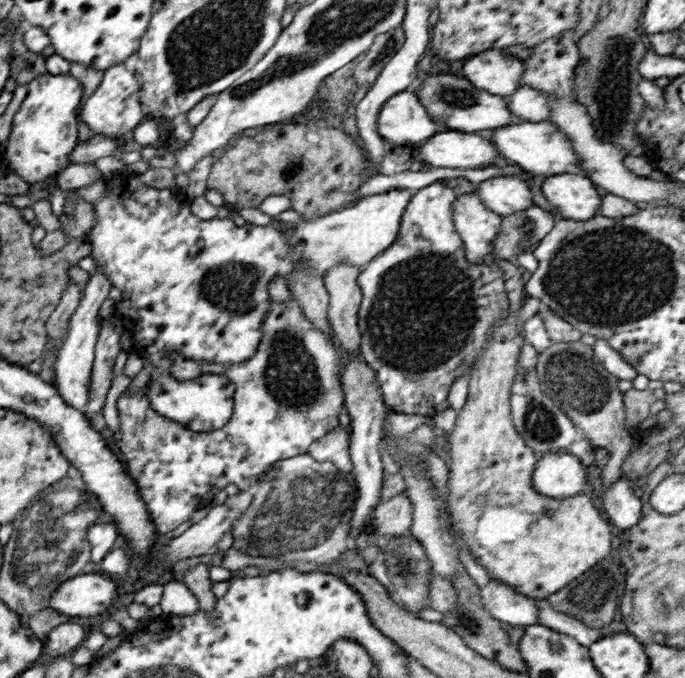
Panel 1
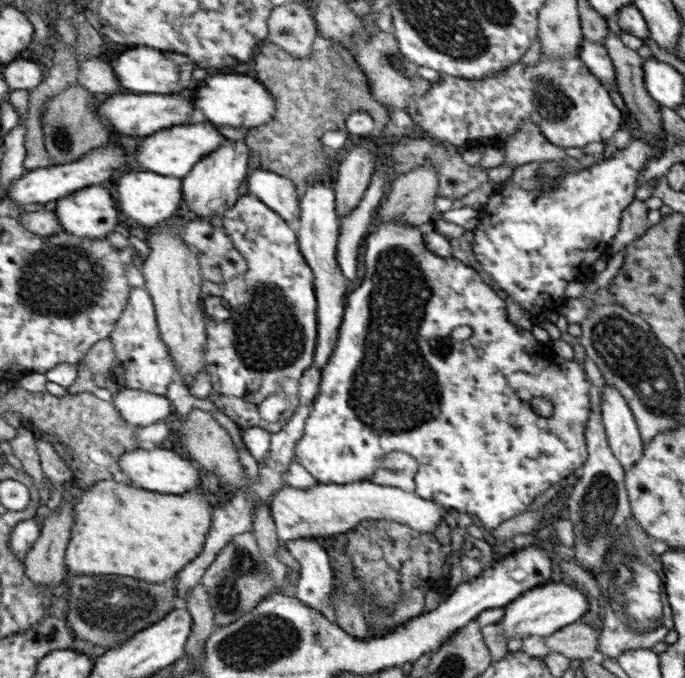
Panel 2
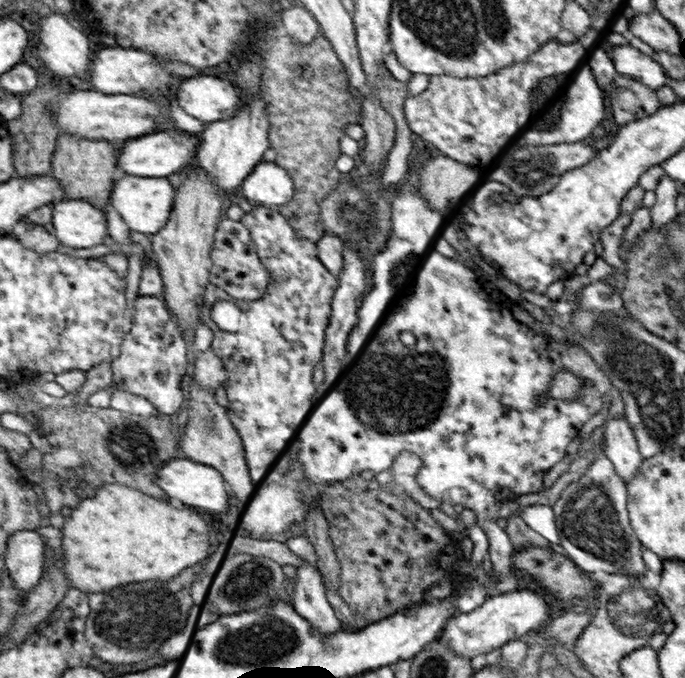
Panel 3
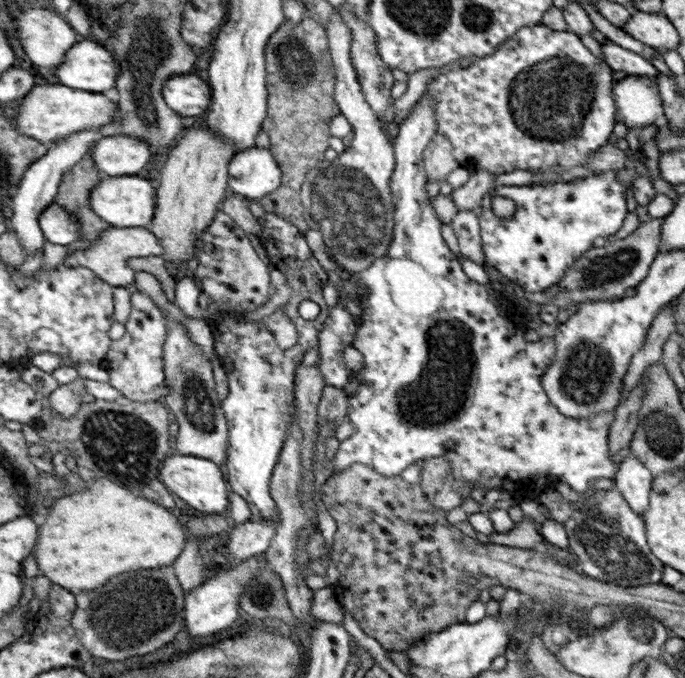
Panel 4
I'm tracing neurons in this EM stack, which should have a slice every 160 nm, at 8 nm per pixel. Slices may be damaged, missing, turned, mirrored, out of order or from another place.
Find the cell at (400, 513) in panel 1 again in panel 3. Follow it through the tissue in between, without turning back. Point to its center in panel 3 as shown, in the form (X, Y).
(310, 597)

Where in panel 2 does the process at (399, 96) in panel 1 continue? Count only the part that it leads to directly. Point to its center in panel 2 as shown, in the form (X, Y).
(231, 100)

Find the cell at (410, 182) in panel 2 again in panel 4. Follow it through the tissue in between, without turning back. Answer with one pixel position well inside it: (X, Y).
(439, 158)

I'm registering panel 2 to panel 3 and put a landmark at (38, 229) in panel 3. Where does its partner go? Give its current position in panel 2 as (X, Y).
(31, 225)

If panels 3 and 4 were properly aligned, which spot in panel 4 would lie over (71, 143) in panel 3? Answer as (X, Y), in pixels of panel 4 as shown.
(67, 140)

